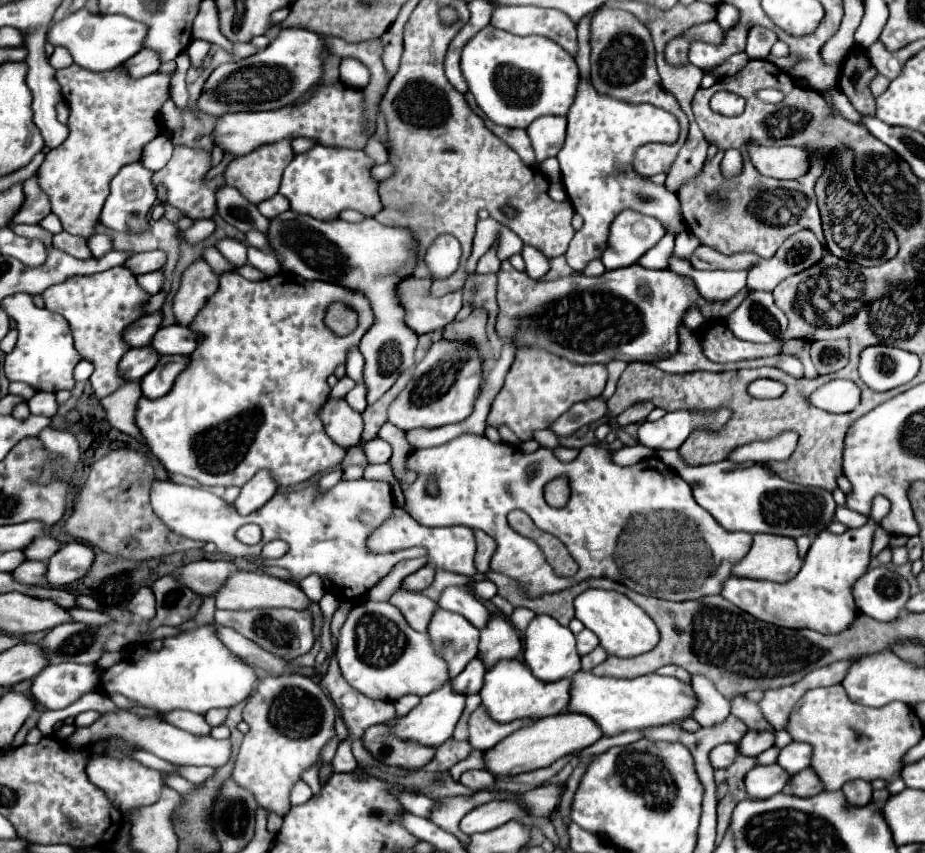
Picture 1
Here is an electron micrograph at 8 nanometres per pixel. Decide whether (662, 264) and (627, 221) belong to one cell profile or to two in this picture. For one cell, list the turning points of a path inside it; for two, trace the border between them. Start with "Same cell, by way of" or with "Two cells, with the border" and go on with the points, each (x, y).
Two cells, with the border (639, 263), (640, 258), (650, 248), (653, 248), (665, 234)

